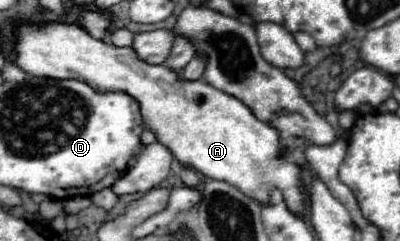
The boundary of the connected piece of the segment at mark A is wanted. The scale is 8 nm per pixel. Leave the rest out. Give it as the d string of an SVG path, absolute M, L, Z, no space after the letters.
M56 22L40 24L40 26L24 24L18 28L16 34L18 34L16 64L24 72L28 72L32 76L42 76L42 78L54 78L54 80L64 80L64 78L80 80L98 92L130 94L140 106L144 126L156 134L158 142L162 146L166 146L180 164L198 170L206 178L230 182L234 188L238 188L246 196L258 200L262 206L268 204L272 190L280 190L284 194L284 202L286 202L288 210L292 214L296 214L298 218L304 216L304 194L302 194L302 182L300 182L302 168L298 164L290 162L282 154L284 146L280 142L278 130L272 128L270 124L258 120L252 114L252 110L246 104L242 104L238 98L210 86L206 80L194 80L194 82L178 80L178 74L172 72L170 68L146 64L136 56L136 52L132 48L116 48L112 44L104 44L74 24L56 24Z

